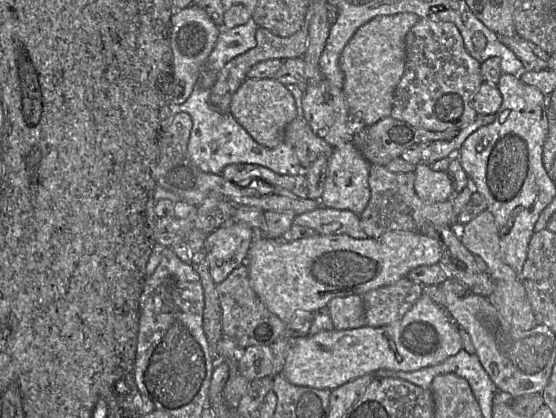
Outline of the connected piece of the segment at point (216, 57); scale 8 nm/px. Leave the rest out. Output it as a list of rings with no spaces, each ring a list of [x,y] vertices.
[[[250,19],[239,27],[221,30],[207,60],[206,68],[218,74],[228,62],[253,49],[256,46],[257,29],[254,20]]]

